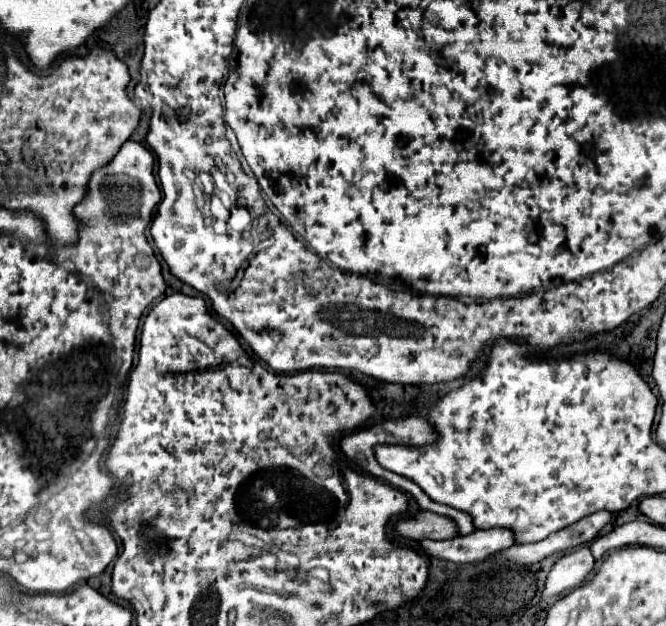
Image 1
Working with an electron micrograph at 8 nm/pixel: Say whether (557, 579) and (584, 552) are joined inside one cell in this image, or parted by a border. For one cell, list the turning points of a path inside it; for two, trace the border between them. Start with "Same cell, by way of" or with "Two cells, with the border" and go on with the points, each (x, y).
Same cell, by way of (567, 563)

